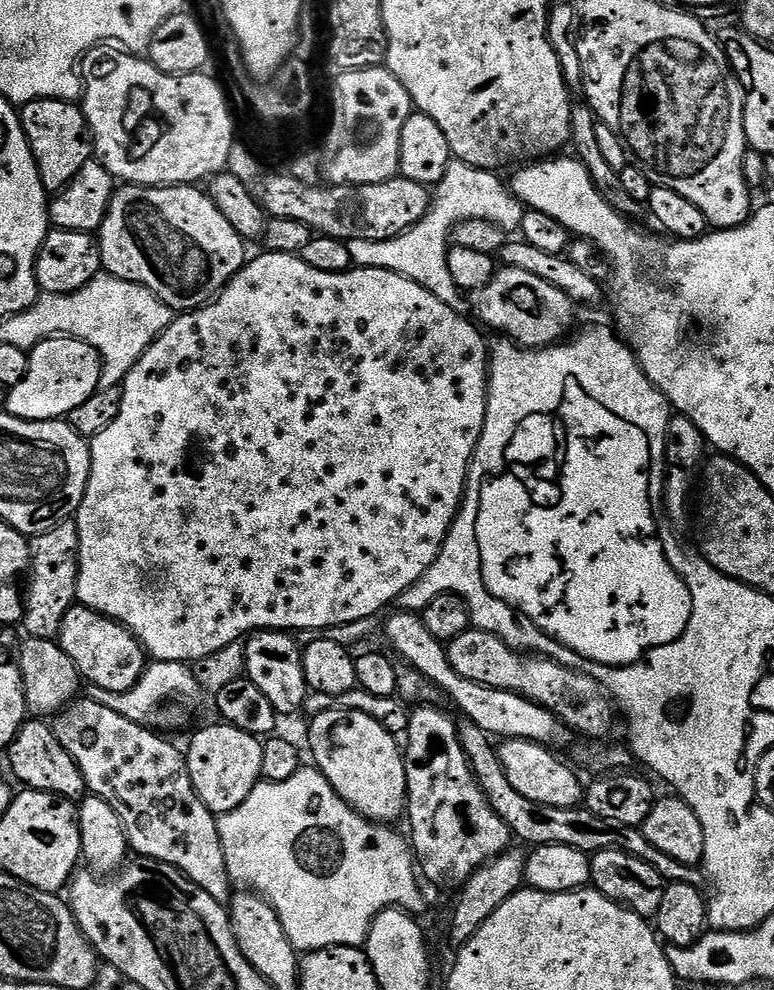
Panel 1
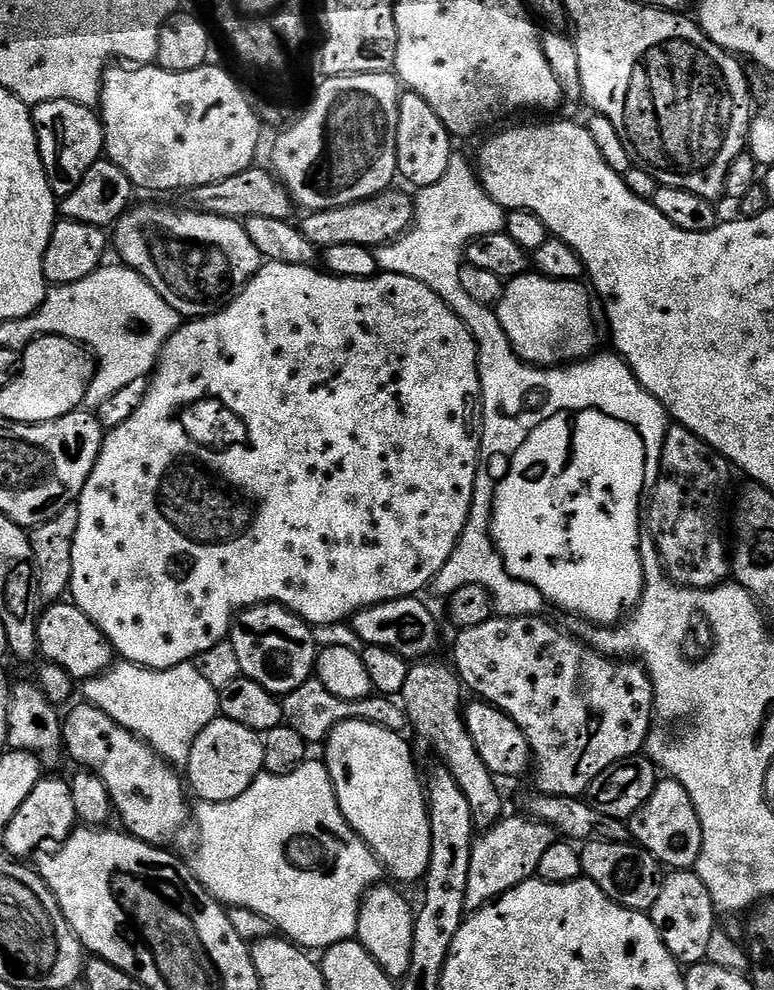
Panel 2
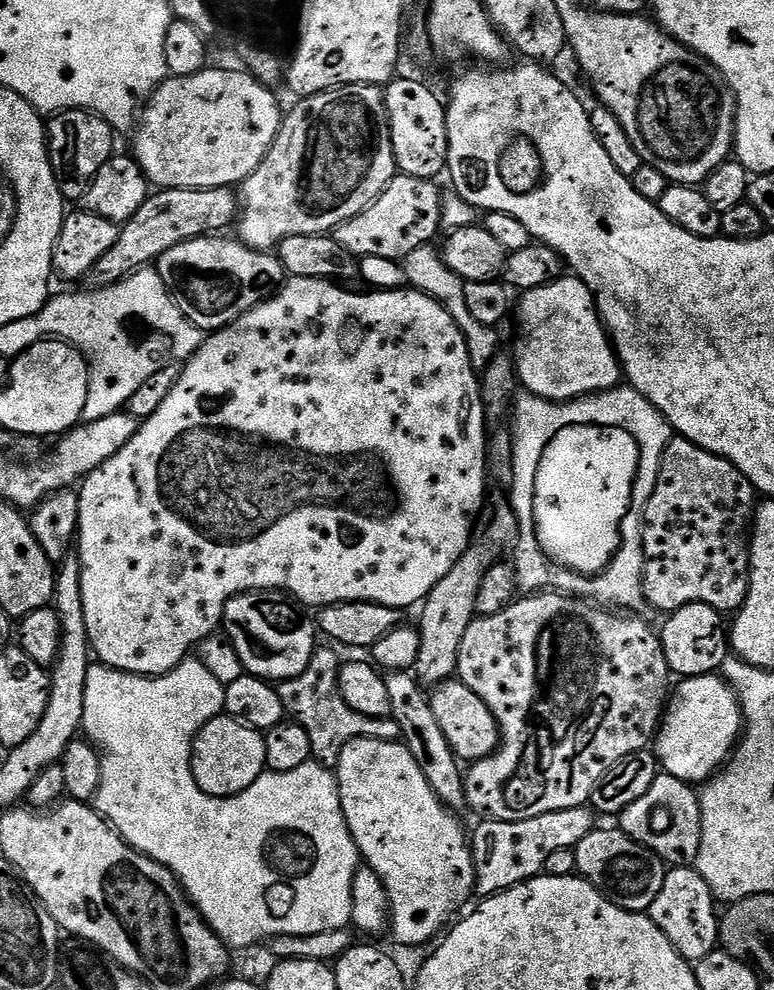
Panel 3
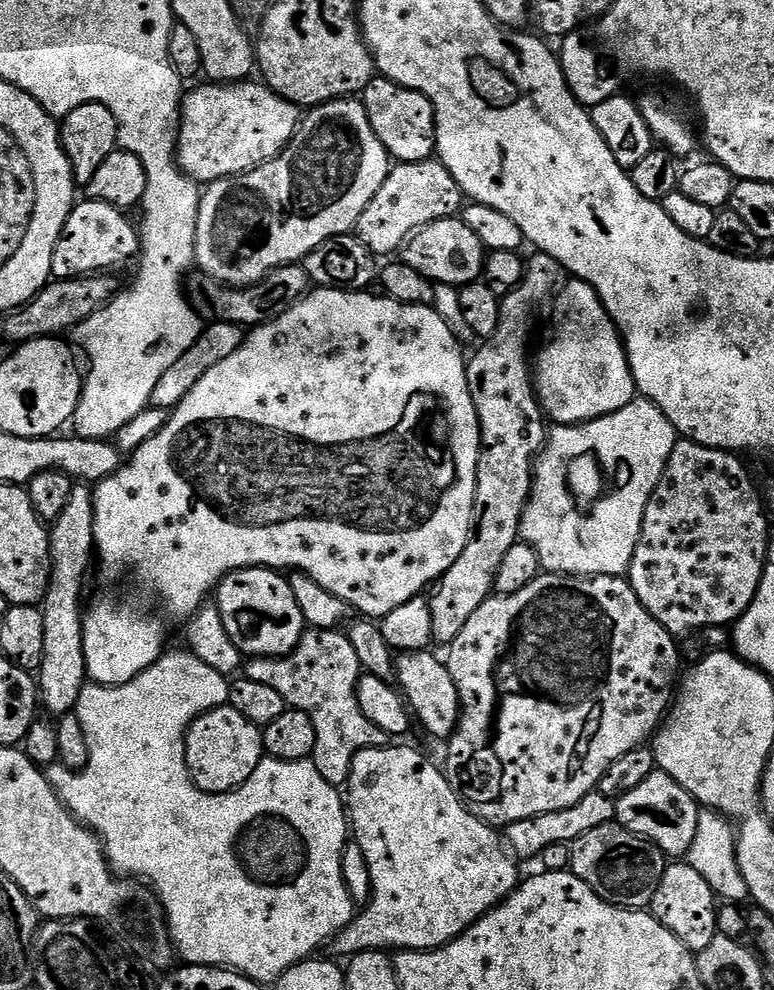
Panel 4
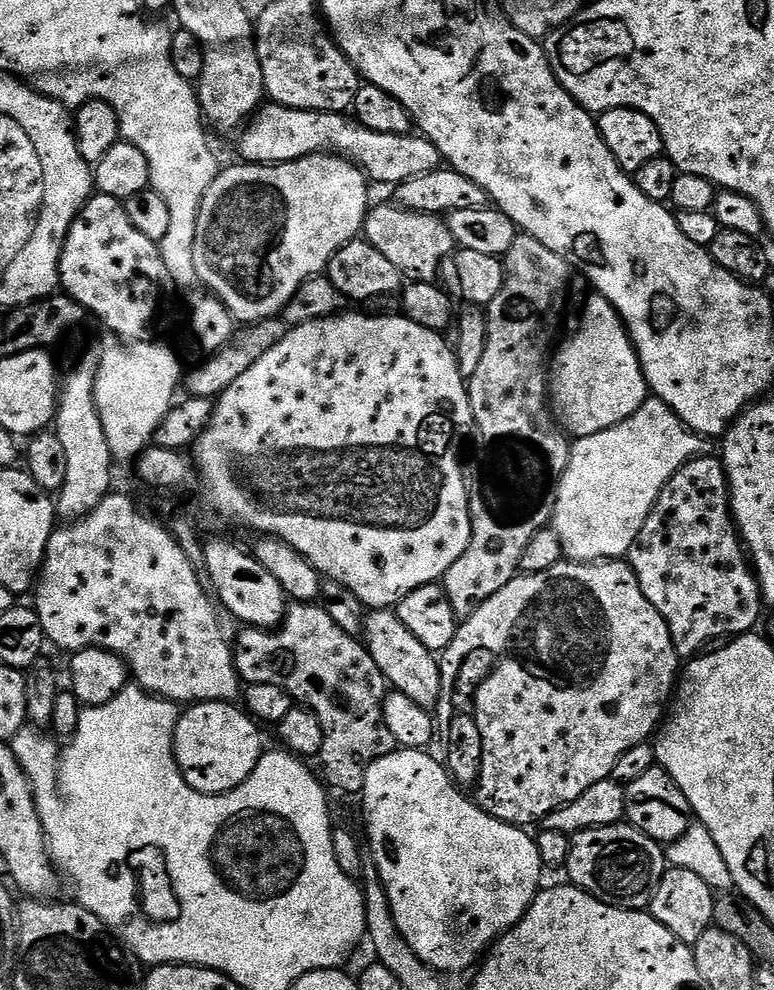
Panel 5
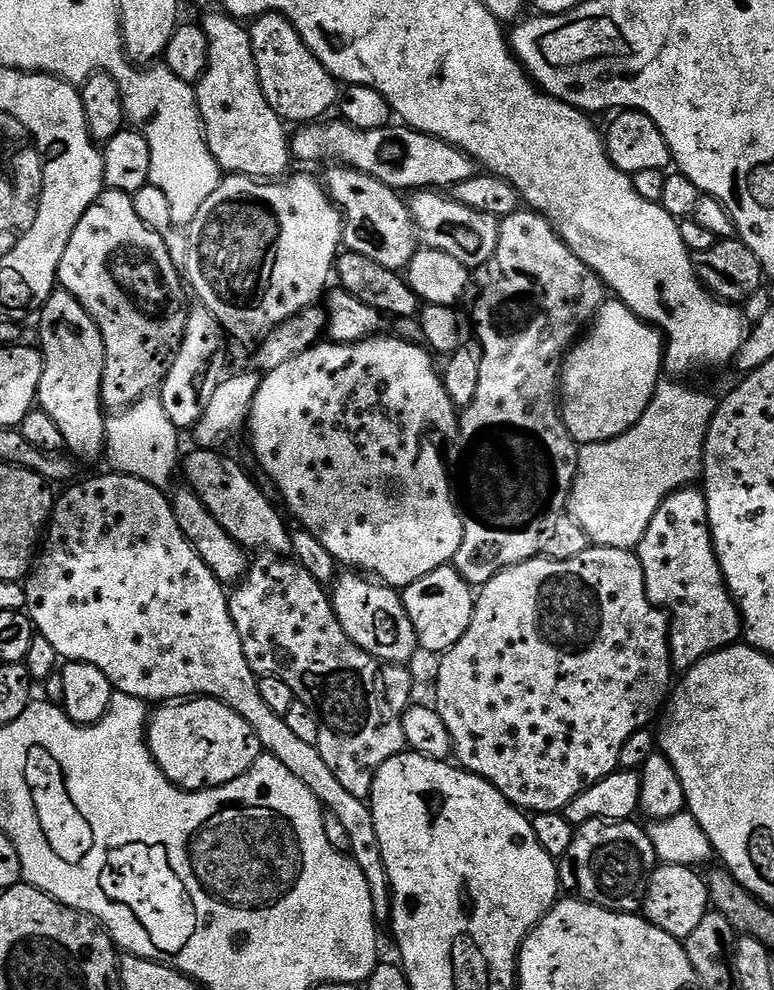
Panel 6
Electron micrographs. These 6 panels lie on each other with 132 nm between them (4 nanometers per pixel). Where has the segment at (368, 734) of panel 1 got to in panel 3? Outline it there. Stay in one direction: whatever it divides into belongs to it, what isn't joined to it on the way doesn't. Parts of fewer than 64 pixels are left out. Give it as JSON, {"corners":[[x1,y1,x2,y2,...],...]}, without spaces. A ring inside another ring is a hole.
{"corners":[[352,740,342,751,340,757,336,759,334,769,336,784,340,787,340,805,346,826,356,843,363,863,377,872,385,886,385,893,388,895,388,911,390,913,390,932,400,944,424,944,427,940,435,941,453,923,456,911,474,896,476,886,475,866,472,863,472,850,469,837,464,836,464,828,455,820,453,813,445,808,444,803,437,798,434,790,430,790,430,782,426,782,426,774,418,770,418,762,410,754,410,750,405,748,400,742,382,742,381,740]]}

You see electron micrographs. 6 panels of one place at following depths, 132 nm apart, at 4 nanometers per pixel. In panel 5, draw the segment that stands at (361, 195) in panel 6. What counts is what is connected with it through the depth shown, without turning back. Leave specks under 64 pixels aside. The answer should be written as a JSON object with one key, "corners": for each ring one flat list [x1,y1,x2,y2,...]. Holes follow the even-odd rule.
{"corners":[[395,203,369,207,364,220,363,239,368,241,378,254,382,254,393,266,398,266,401,277,409,281,435,281,446,257,457,247,456,239,450,234,447,223,441,217,411,212]]}

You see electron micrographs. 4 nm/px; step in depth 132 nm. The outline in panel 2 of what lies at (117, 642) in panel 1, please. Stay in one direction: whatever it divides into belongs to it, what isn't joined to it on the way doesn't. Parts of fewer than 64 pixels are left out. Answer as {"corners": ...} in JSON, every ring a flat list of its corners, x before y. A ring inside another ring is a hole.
{"corners":[[57,602,47,605,43,610,45,612,39,613,36,622,36,647,47,663,57,664,76,682,92,680,112,667,114,653,111,642,80,607,71,602]]}

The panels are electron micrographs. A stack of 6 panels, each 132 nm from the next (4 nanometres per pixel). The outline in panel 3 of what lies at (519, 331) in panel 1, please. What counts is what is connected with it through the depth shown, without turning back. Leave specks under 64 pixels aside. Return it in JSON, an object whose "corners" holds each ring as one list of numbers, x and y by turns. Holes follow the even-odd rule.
{"corners":[[568,274,559,280,554,280,552,283,535,288,529,292,523,293,519,297,518,303,514,308,514,320,520,323,520,337,516,340,516,352,514,351,514,363,516,365,516,379,519,387,526,392,532,392,538,398,543,400,554,400,563,402,566,400,578,400,582,396,592,396,596,392,605,392,607,388,617,387,622,380,622,369,620,362,616,358,615,351,612,347,611,339,605,329,604,321,600,318,600,311,596,309,596,297,592,291,580,280,577,280,575,275]]}

